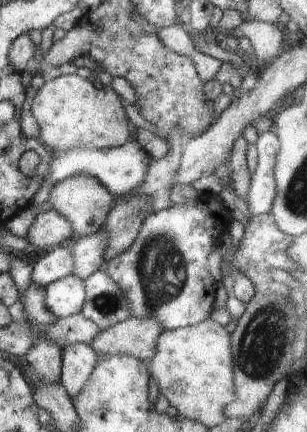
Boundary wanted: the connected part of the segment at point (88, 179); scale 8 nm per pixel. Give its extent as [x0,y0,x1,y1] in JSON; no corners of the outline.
[48,175,113,238]

